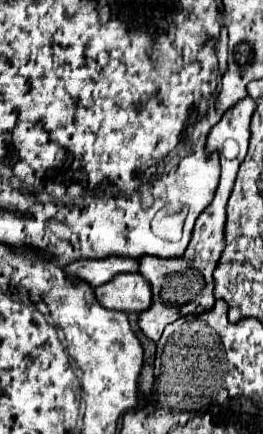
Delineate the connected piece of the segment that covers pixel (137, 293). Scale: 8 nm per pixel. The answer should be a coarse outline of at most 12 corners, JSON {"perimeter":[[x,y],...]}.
{"perimeter":[[140,273],[94,289],[106,309],[142,313],[152,289]]}

